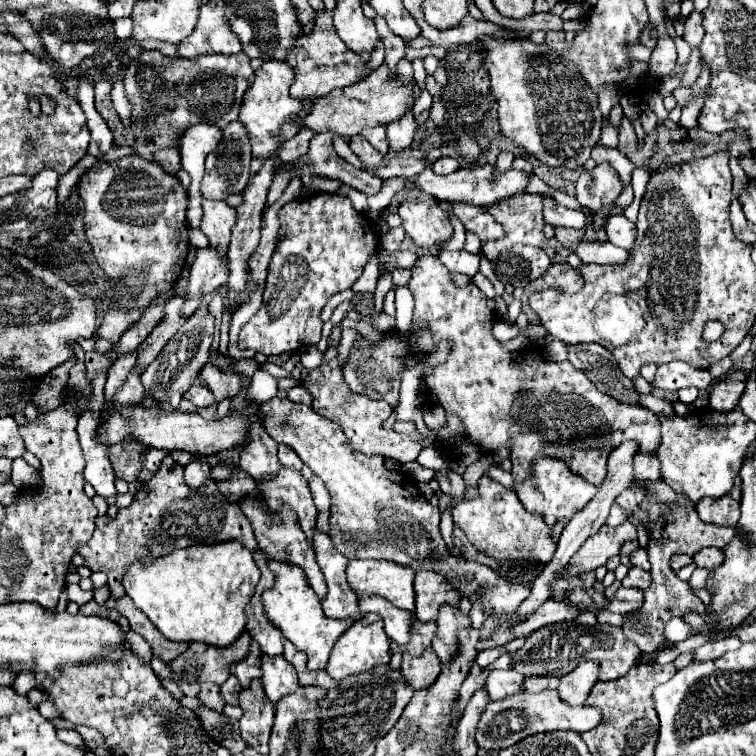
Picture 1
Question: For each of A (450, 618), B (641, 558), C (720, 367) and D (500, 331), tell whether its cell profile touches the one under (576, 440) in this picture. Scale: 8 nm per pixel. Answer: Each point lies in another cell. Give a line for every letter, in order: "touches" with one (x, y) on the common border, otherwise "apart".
A: apart
B: apart
C: apart
D: touches (494, 335)

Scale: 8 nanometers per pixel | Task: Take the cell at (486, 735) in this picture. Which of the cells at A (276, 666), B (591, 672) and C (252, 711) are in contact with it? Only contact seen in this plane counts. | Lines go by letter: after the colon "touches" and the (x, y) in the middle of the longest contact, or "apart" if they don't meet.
A: apart
B: touches (568, 702)
C: apart

